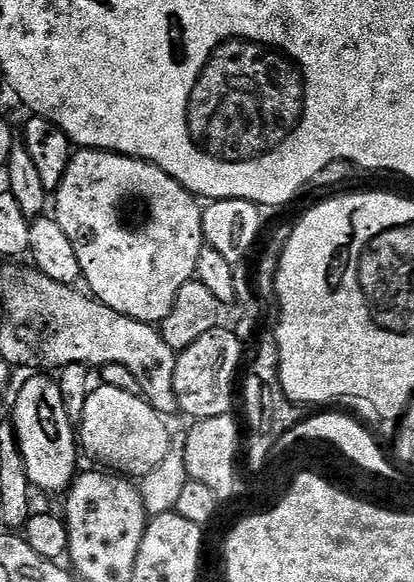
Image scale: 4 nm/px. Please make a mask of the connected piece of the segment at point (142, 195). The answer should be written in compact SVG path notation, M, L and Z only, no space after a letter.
M77 150L62 185L54 192L54 217L62 225L66 237L70 237L74 253L78 253L80 274L83 282L88 282L87 290L99 303L114 309L114 313L153 325L160 324L170 314L178 289L196 274L198 253L206 246L203 216L197 196L174 181L174 177L145 159L132 159L114 151Z

